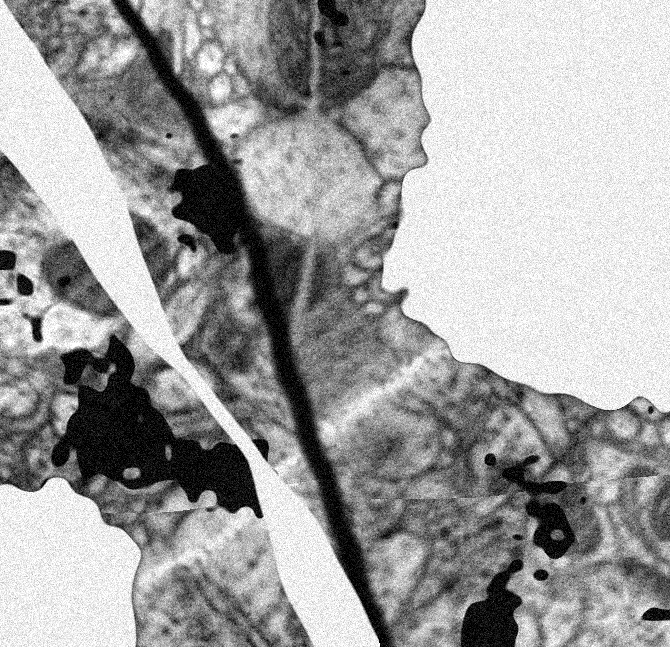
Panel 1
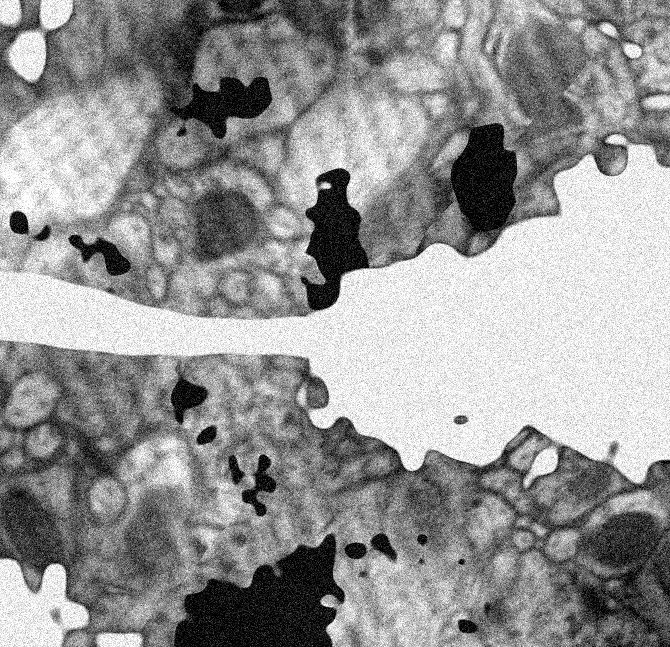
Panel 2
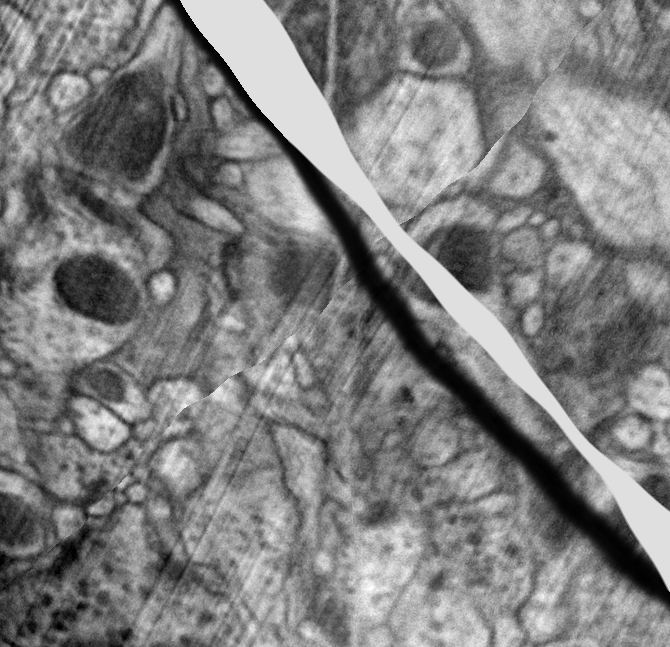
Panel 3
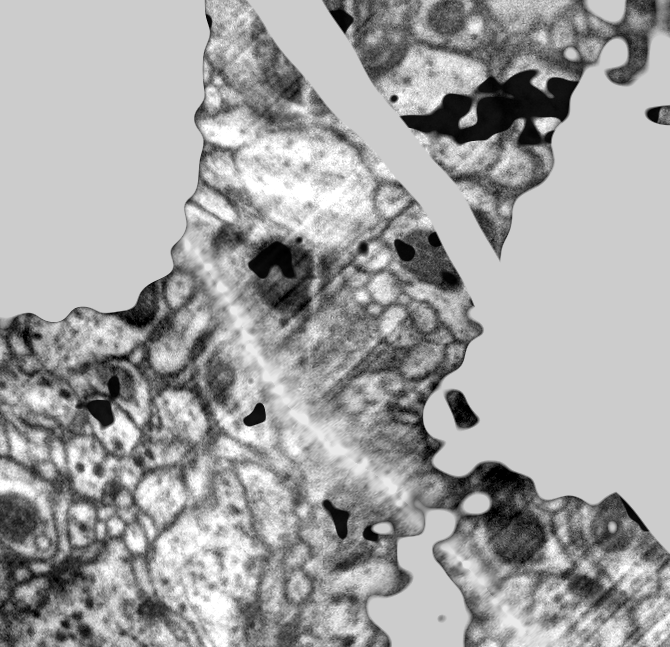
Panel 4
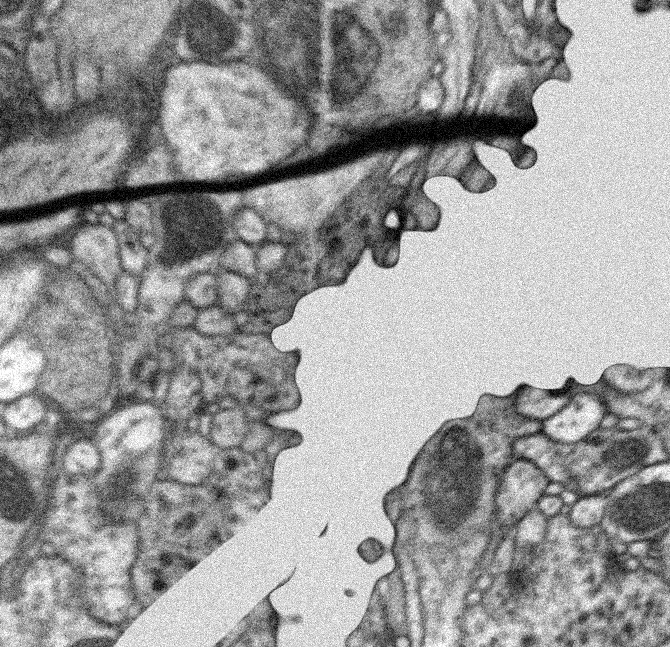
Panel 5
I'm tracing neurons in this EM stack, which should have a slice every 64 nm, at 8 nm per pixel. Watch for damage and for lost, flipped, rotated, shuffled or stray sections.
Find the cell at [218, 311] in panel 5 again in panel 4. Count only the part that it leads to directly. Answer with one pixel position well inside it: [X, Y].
[429, 357]

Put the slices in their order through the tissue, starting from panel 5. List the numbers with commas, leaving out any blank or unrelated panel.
5, 2, 3, 4, 1

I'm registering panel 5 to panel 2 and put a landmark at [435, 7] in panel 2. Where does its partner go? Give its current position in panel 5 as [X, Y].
[414, 92]

